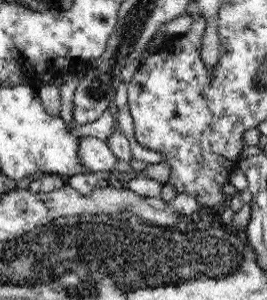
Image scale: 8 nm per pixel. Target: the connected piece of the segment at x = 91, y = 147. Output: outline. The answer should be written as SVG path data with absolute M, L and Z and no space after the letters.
M93 136L80 138L77 155L79 155L83 169L87 169L89 172L114 170L118 160L109 148L108 143Z

